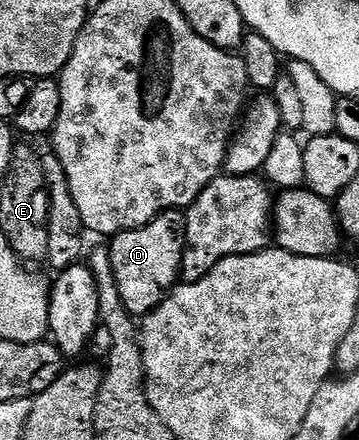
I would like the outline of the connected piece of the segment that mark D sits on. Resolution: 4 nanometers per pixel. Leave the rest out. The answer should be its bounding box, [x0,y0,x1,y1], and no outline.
[109,210,186,316]

